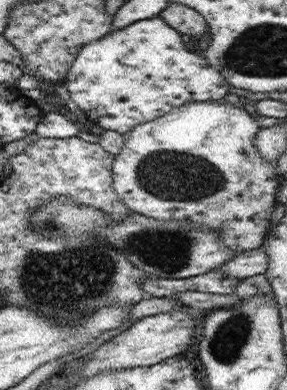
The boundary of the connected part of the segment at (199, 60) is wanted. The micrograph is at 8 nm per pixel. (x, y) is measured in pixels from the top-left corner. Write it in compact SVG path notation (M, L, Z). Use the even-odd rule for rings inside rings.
M158 16L133 22L123 29L107 33L83 45L71 62L65 80L71 100L85 112L89 122L122 135L134 126L163 116L175 107L191 102L222 100L231 87L229 82L207 62L206 57L196 47L187 47L181 35Z

